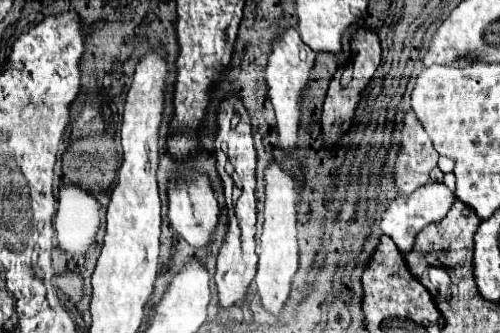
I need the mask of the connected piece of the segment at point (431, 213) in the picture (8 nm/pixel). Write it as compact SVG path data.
M428 183L428 185L422 185L420 189L416 189L414 193L410 195L398 195L390 205L388 209L384 211L382 215L382 221L380 221L380 229L384 235L392 237L398 251L402 255L410 253L414 241L416 241L416 235L430 223L438 223L448 211L450 207L454 205L456 197L454 193L444 185L444 183Z

